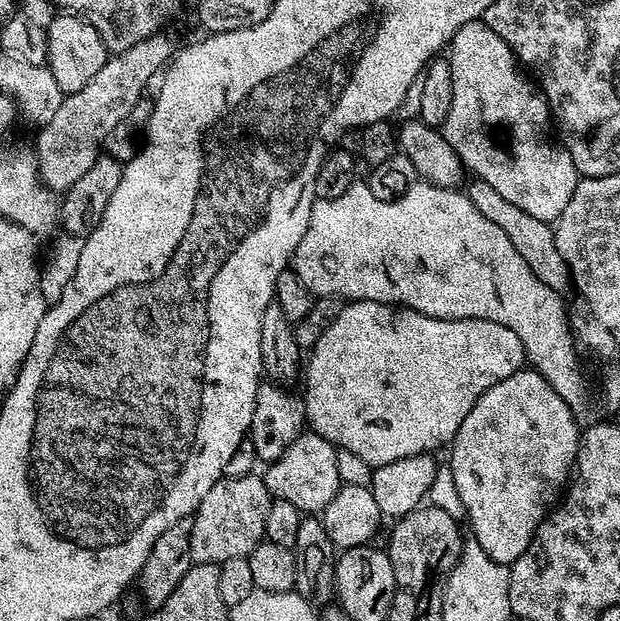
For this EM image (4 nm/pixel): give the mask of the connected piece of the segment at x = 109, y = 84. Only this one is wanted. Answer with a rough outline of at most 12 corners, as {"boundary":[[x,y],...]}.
{"boundary":[[165,32],[108,57],[38,129],[38,179],[63,194],[172,59]]}

